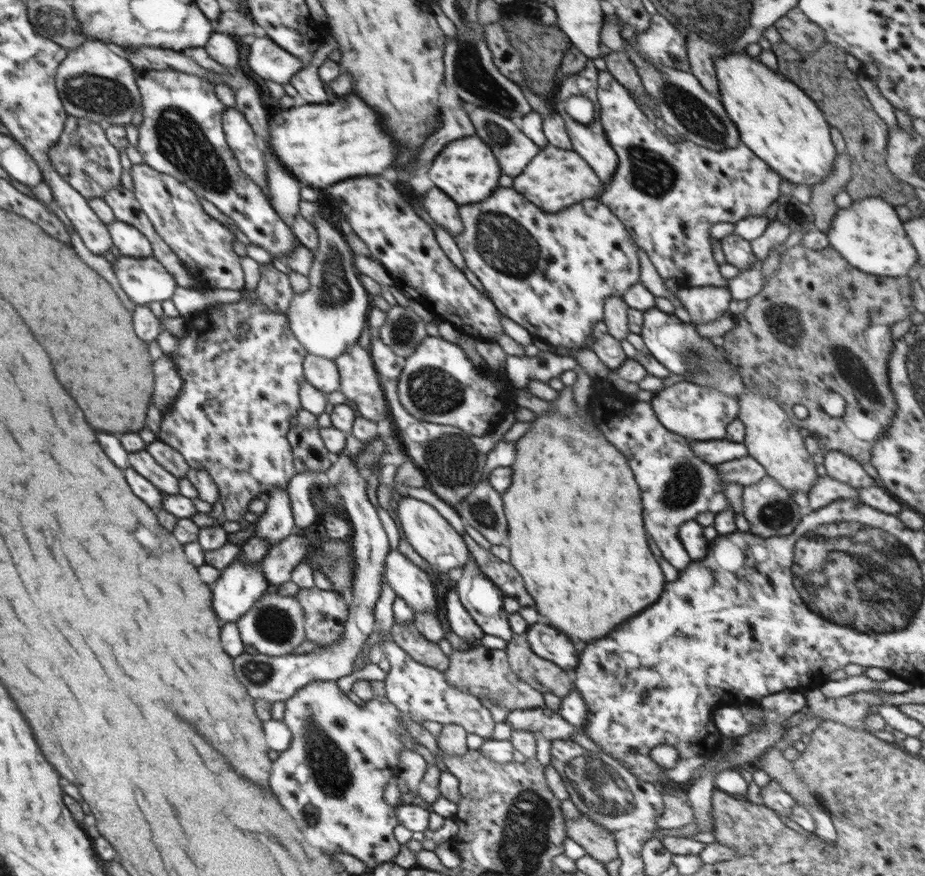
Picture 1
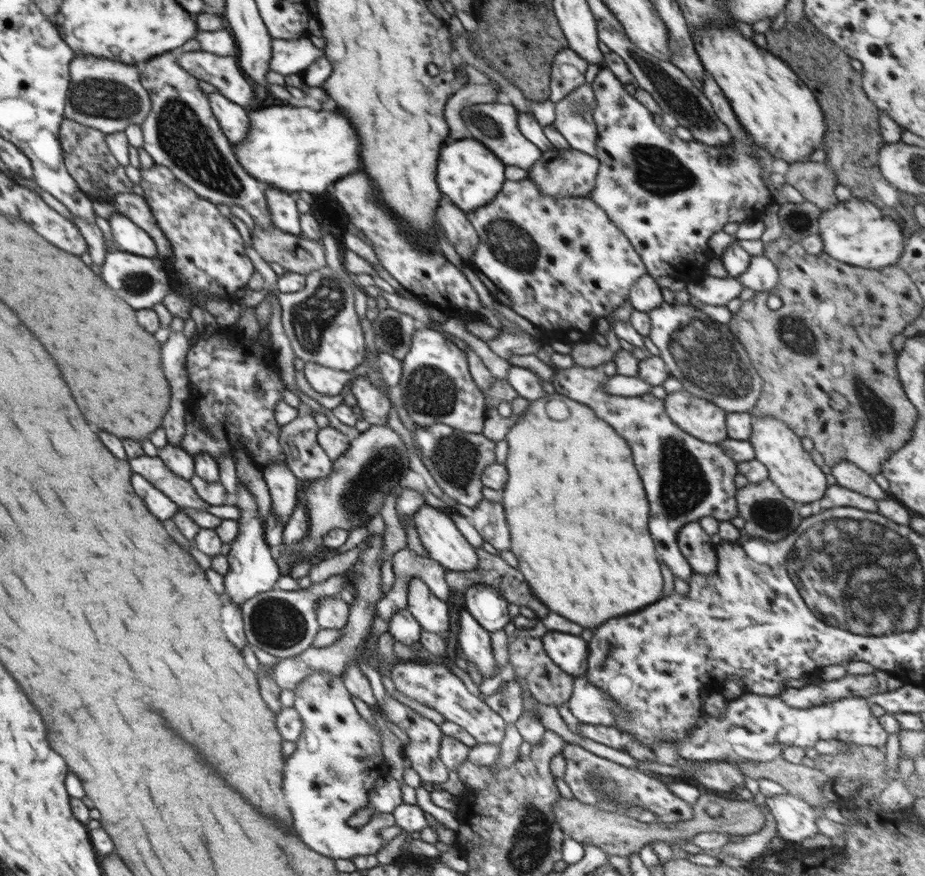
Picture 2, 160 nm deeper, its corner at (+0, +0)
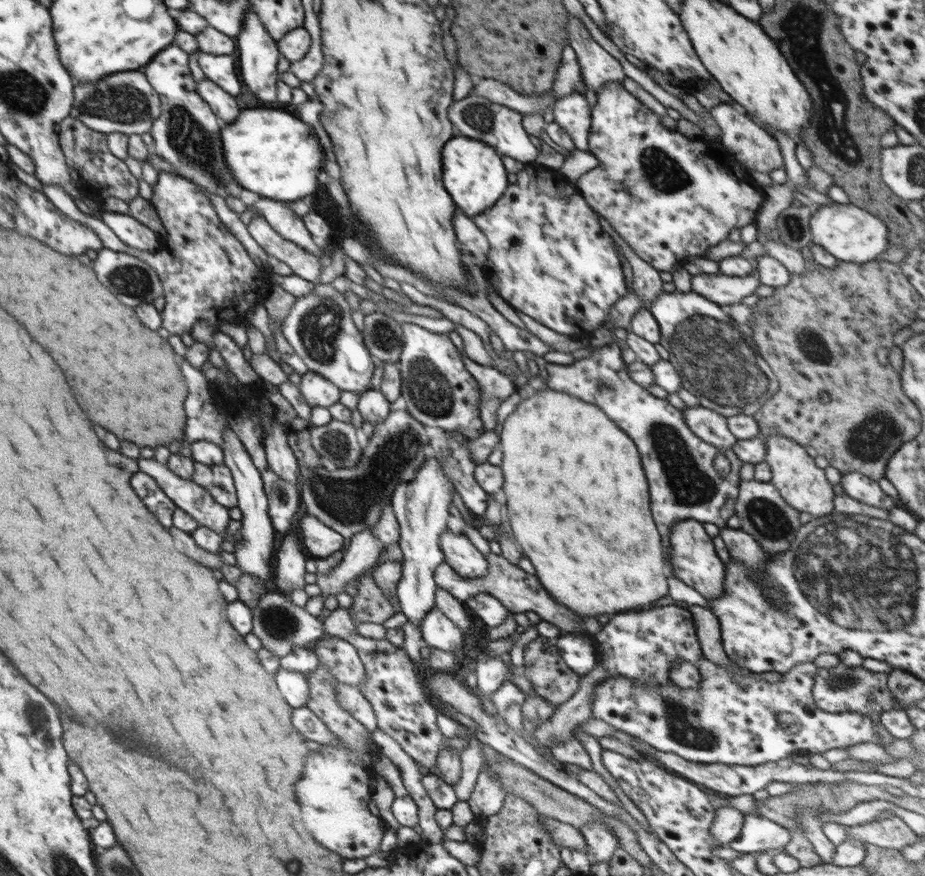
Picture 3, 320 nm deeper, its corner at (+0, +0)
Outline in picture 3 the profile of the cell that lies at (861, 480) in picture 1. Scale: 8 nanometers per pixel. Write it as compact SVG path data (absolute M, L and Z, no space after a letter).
M861 472L842 474L841 485L845 494L858 502L887 511L899 505L892 497L886 495L880 489L878 481L872 480L869 476Z

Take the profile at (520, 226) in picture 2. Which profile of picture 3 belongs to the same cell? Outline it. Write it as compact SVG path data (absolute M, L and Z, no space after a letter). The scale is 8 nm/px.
M535 162L526 164L526 167L525 170L518 172L516 180L508 185L504 195L494 203L494 206L472 218L478 225L478 228L486 235L490 245L490 250L487 254L488 258L482 266L484 277L490 282L499 296L514 310L531 316L540 324L554 330L554 332L576 335L577 337L587 339L596 328L601 326L602 322L607 322L612 305L627 294L626 276L624 276L624 270L621 266L622 262L620 257L618 257L618 253L616 253L614 240L609 233L606 233L600 227L598 214L585 202L585 198L581 196L581 192L576 186L564 183L555 171L551 171L551 169L538 165Z

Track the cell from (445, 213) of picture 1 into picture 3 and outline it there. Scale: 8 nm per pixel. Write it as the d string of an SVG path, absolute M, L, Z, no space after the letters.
M460 211L454 214L453 225L457 242L462 244L462 250L470 252L474 256L474 264L482 268L490 250L486 235L478 228L472 218L465 216Z

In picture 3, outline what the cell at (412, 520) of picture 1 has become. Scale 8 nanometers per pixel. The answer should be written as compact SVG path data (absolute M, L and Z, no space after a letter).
M447 529L441 534L440 540L444 564L452 577L456 579L479 578L488 572L489 562L466 535L455 534Z

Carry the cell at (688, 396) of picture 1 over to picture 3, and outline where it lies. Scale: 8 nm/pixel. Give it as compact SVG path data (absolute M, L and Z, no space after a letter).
M700 403L699 406L686 407L686 410L682 410L682 416L696 436L719 450L731 449L734 446L737 438L730 432L727 418Z

